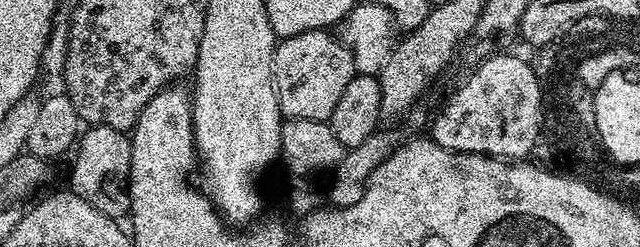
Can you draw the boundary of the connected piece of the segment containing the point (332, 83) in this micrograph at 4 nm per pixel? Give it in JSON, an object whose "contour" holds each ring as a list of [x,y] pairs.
{"contour":[[[321,28],[287,36],[274,45],[274,89],[283,117],[329,121],[332,110],[336,110],[336,102],[340,102],[340,94],[344,94],[344,89],[348,87],[348,82],[352,82],[354,75],[352,54],[338,41],[337,35]]]}

